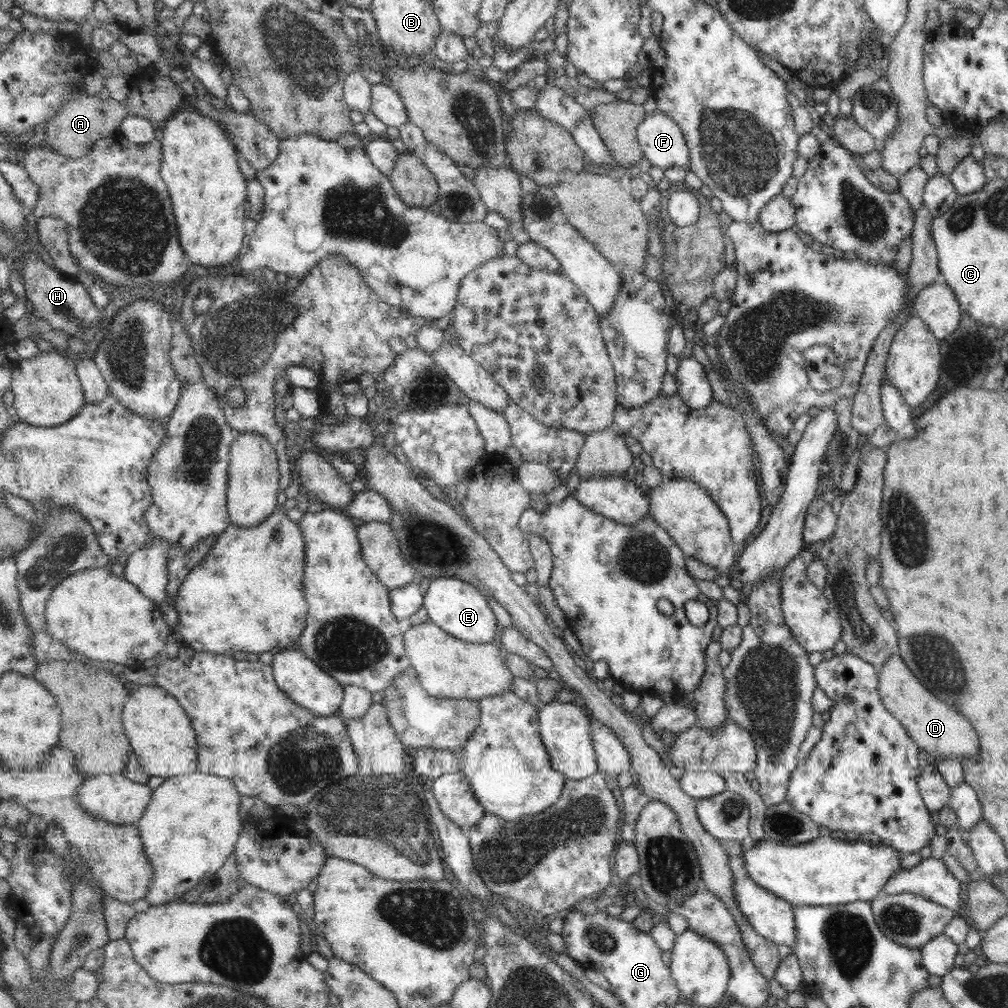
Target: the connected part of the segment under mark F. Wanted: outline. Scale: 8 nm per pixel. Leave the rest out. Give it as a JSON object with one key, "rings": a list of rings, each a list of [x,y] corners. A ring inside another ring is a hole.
{"rings":[[[663,112],[647,113],[638,126],[642,151],[652,166],[661,170],[683,168],[691,171],[691,151],[683,130]]]}

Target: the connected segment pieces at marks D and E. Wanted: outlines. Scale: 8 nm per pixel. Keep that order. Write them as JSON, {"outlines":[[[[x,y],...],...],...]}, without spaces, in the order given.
{"outlines":[[[[897,654],[891,656],[877,673],[877,692],[882,706],[899,723],[919,749],[936,758],[971,758],[977,754],[977,734],[965,718],[937,700],[911,675]]],[[[434,578],[424,594],[424,607],[433,623],[465,643],[491,643],[497,638],[497,616],[482,591],[470,582],[460,578]]]]}

